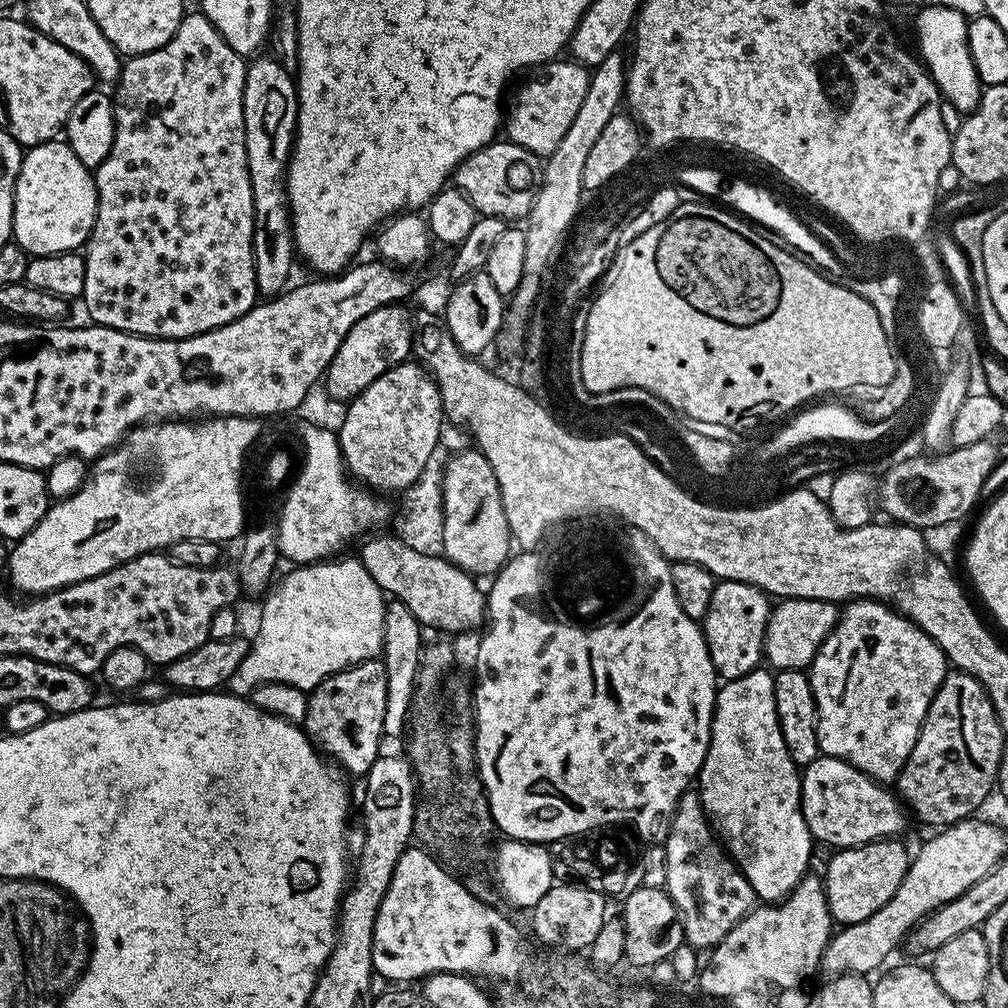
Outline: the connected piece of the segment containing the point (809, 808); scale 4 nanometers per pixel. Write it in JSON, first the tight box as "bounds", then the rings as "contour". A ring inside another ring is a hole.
{"bounds":[800,756,904,849],"contour":[[[817,756],[803,767],[800,781],[800,808],[813,839],[842,849],[899,835],[904,826],[903,805],[892,792],[882,788],[844,760]]]}

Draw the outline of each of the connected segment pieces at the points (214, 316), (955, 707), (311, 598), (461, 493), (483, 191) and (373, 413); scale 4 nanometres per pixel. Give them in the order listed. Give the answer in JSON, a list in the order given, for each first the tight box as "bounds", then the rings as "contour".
[{"bounds":[82,10,258,340],"contour":[[[199,10],[189,11],[180,20],[178,30],[158,50],[141,56],[129,56],[123,61],[120,78],[114,85],[114,146],[110,154],[94,169],[96,182],[96,221],[88,235],[82,255],[86,262],[86,286],[82,303],[93,325],[129,332],[135,336],[150,336],[158,340],[181,340],[226,326],[258,303],[256,291],[256,259],[252,249],[254,238],[254,198],[250,186],[250,170],[246,162],[244,133],[244,83],[248,73],[245,57],[240,56],[218,34],[218,30]]]},{"bounds":[894,670,1006,828],"contour":[[[959,670],[949,671],[940,684],[926,718],[920,728],[919,736],[907,759],[904,761],[894,786],[899,797],[912,808],[915,816],[922,822],[945,828],[960,820],[971,817],[985,800],[988,791],[995,787],[1001,762],[1001,755],[1006,750],[1006,734],[1001,730],[996,719],[996,709],[989,699],[984,685],[968,673]]]},{"bounds":[226,556,387,698],"contour":[[[342,556],[338,559],[334,558],[327,561],[317,561],[314,564],[297,565],[290,569],[292,571],[283,578],[280,584],[278,582],[273,587],[273,590],[263,599],[262,603],[264,604],[260,612],[260,620],[254,640],[252,644],[251,642],[249,643],[244,660],[237,666],[231,678],[228,679],[226,685],[227,691],[232,695],[246,698],[249,697],[253,689],[260,684],[266,682],[282,682],[283,684],[290,684],[295,688],[311,692],[328,676],[333,676],[337,672],[343,672],[347,668],[359,665],[363,660],[375,659],[381,653],[382,642],[384,640],[385,610],[387,605],[385,593],[383,593],[378,584],[374,582],[374,578],[370,576],[359,557],[346,557],[347,556]]]},{"bounds":[442,450,512,574],"contour":[[[479,450],[472,452],[460,452],[451,457],[444,466],[444,486],[443,486],[443,509],[444,509],[444,529],[442,538],[444,539],[443,555],[449,562],[457,568],[463,568],[469,574],[476,572],[492,572],[496,574],[509,563],[508,544],[510,548],[510,537],[512,531],[506,522],[506,510],[500,501],[500,491],[498,482],[494,478],[494,470],[490,462]]]},{"bounds":[454,138,544,222],"contour":[[[507,138],[497,139],[470,154],[454,173],[455,187],[464,192],[466,198],[470,198],[480,216],[497,216],[509,222],[520,222],[527,217],[543,181],[544,164],[541,157]]]},{"bounds":[338,361,444,494],"contour":[[[404,361],[376,378],[347,407],[349,408],[342,426],[338,428],[340,454],[344,457],[345,469],[361,485],[380,494],[388,494],[384,492],[392,492],[395,488],[405,490],[411,487],[422,474],[430,452],[442,440],[440,430],[444,401],[441,398],[440,388],[433,380],[431,373],[417,361]]]}]

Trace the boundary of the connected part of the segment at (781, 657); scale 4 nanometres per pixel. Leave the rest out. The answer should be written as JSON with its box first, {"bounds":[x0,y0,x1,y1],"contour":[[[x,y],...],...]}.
{"bounds":[763,599,837,670],"contour":[[[781,599],[777,604],[777,608],[775,605],[771,609],[768,627],[764,630],[763,659],[769,660],[767,663],[776,670],[807,669],[816,657],[816,649],[836,626],[837,605],[824,600],[798,599]]]}

